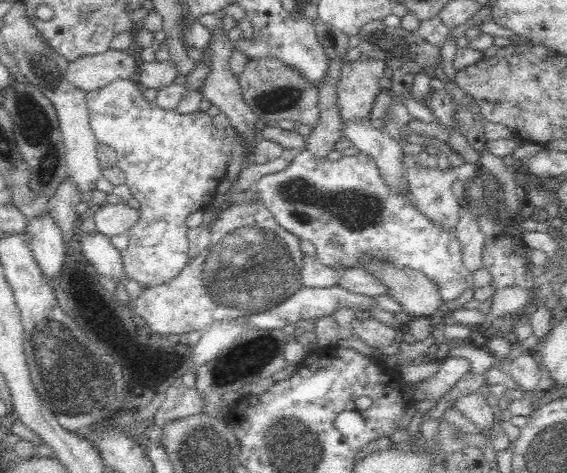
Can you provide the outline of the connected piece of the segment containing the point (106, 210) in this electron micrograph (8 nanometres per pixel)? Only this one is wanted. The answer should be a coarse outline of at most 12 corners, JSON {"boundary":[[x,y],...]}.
{"boundary":[[101,205],[91,213],[97,233],[127,235],[141,219],[129,205]]}

